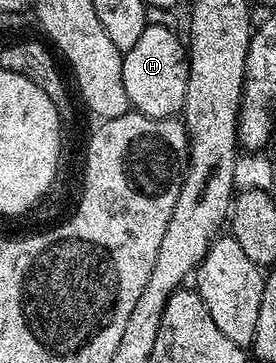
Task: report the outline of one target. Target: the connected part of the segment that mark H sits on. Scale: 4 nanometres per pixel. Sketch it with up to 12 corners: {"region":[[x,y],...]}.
{"region":[[148,23],[123,53],[131,108],[174,117],[188,55],[173,29]]}

